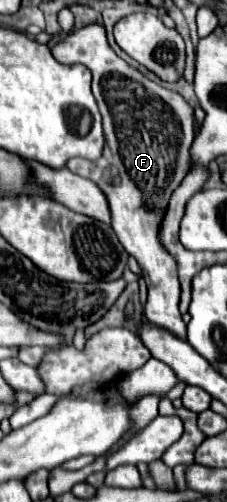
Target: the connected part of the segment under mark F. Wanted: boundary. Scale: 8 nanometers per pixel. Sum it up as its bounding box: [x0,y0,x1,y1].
[52,24,194,340]

